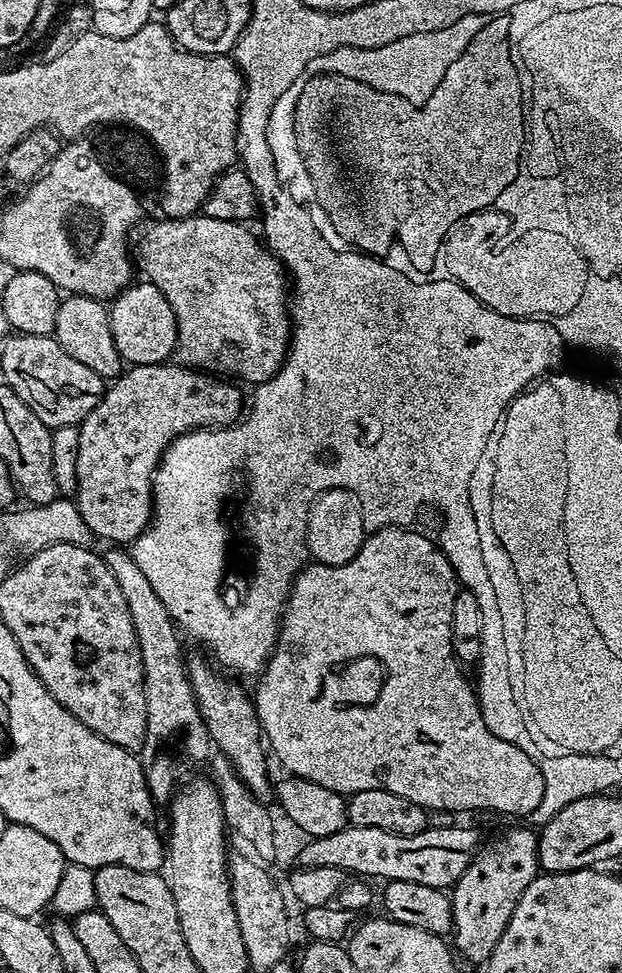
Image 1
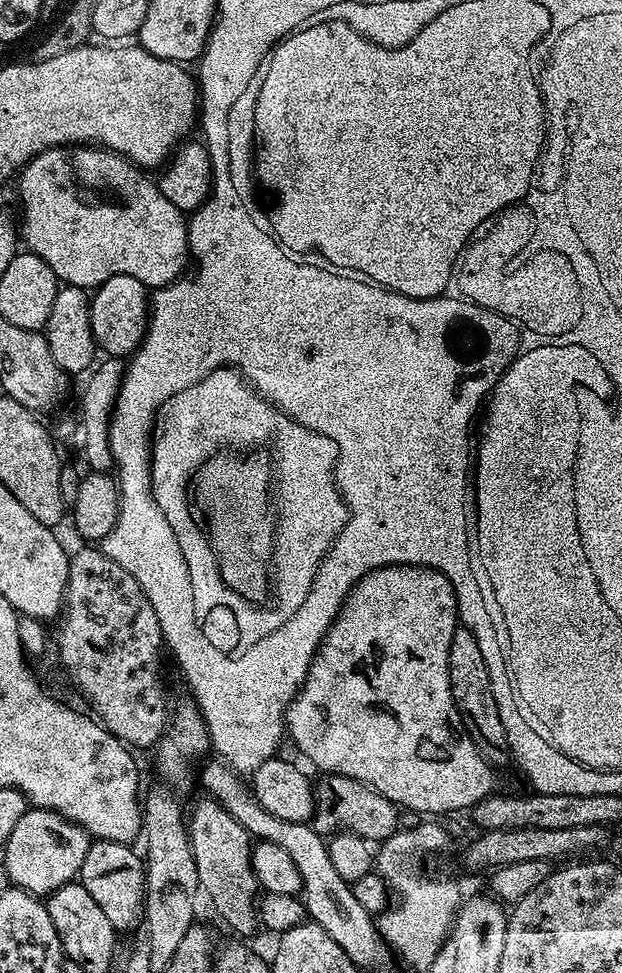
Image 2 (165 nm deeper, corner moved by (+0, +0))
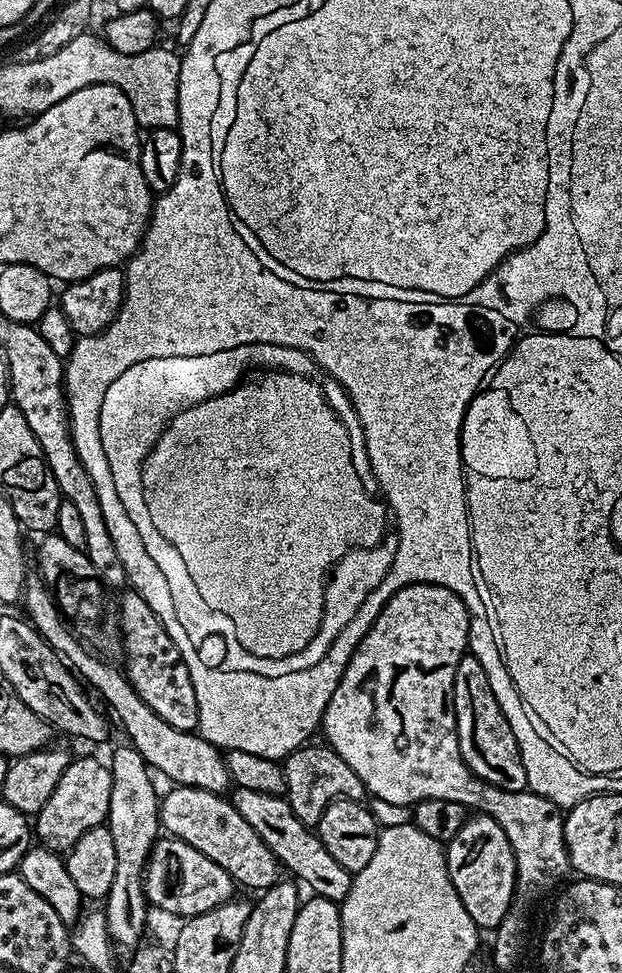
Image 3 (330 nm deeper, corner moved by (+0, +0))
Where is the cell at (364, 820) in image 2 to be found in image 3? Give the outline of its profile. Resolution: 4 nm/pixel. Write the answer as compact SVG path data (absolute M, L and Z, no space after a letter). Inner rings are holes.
M309 742L303 748L295 748L282 764L288 804L294 810L298 822L311 829L319 825L328 804L333 804L335 800L363 801L366 796L362 778L358 778L358 774L346 766L345 760L333 748L316 743Z

